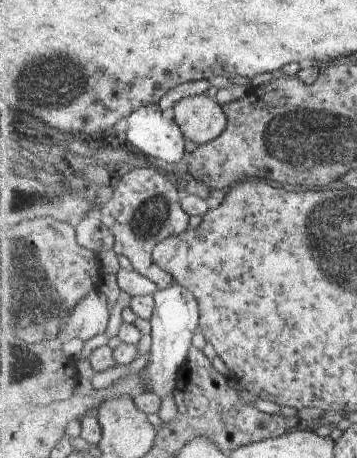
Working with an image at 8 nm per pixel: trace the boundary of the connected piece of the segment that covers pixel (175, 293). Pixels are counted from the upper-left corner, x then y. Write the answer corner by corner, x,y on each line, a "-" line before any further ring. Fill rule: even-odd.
176,283
158,290
156,294
152,294
152,298
154,298
154,314
149,320
151,343
148,360
138,372
138,378
144,391
155,392
164,398
173,396
178,382
178,372
186,362
192,336
200,330
200,308
196,296

